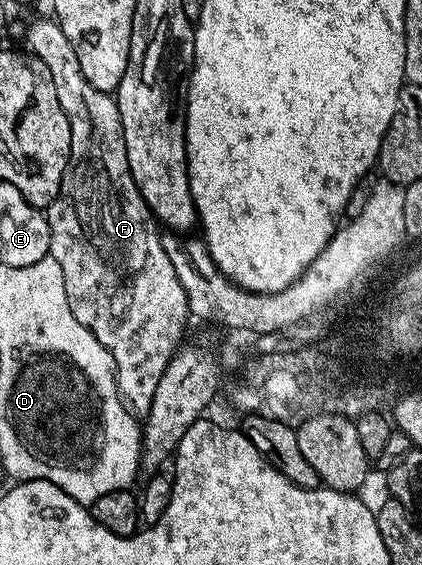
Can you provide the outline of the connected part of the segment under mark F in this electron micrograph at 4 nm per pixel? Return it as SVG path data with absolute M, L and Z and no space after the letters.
M47 17L47 19L36 20L26 31L26 43L25 46L30 54L40 57L40 61L44 61L44 65L48 65L48 73L52 73L52 82L56 85L56 97L60 97L60 105L68 117L68 125L70 126L70 152L68 153L68 165L64 169L64 177L60 185L60 193L44 211L50 226L50 256L60 264L60 270L64 273L64 293L68 293L68 309L72 309L72 317L76 317L76 321L80 321L80 325L88 328L96 337L96 341L100 341L100 345L104 345L104 349L108 349L108 353L112 353L114 376L118 379L118 393L131 412L135 416L142 417L152 405L156 385L160 385L160 377L164 377L164 369L168 365L168 361L183 342L182 334L186 331L186 319L188 320L184 285L180 285L176 271L172 269L172 261L162 245L159 224L151 215L136 181L132 181L132 173L128 169L128 149L124 149L124 129L120 125L120 109L117 98L111 92L96 89L96 85L88 85L88 77L84 77L84 73L80 73L80 61L76 57L76 49L72 49L72 41L68 41L68 37L64 37L64 29L60 29L60 25L53 18Z

